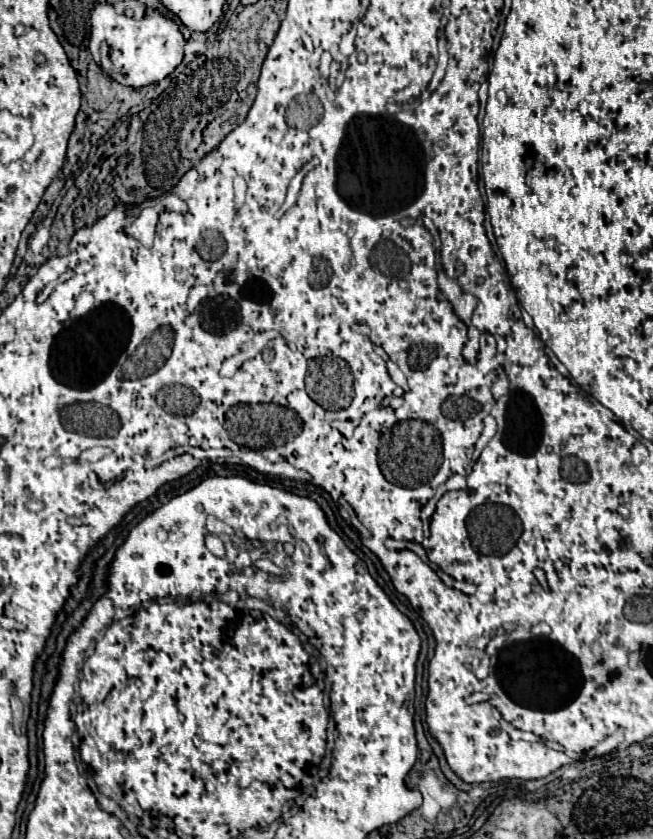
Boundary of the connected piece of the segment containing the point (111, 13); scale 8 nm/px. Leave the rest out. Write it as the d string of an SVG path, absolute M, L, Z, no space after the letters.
M99 3L91 13L89 51L111 79L129 87L146 87L177 69L185 57L185 39L181 27L157 9L143 19L133 19L117 13L113 5Z

